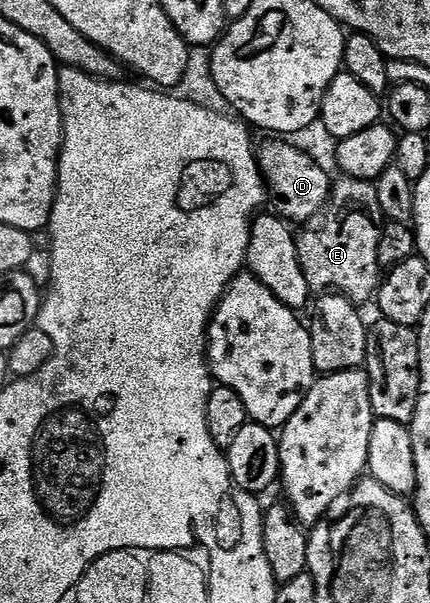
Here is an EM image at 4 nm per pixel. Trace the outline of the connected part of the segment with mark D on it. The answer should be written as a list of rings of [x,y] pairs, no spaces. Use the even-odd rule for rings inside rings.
[[[269,139],[259,149],[261,175],[265,178],[268,192],[277,196],[276,212],[282,218],[293,221],[309,221],[321,208],[331,201],[331,180],[329,173],[309,153],[288,145],[285,139]]]

